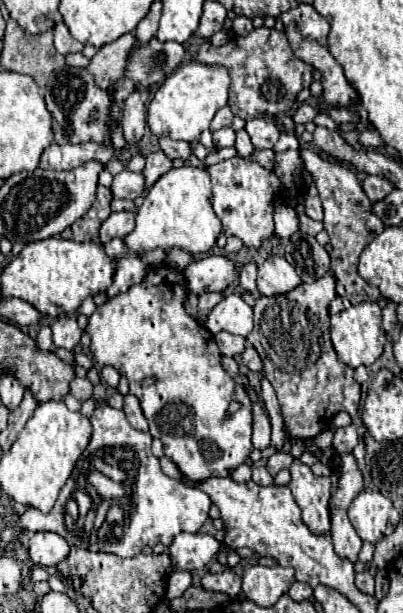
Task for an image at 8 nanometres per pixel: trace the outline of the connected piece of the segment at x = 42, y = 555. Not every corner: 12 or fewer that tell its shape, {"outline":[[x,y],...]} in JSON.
{"outline":[[54,532],[30,538],[30,558],[38,566],[58,566],[68,542]]}

